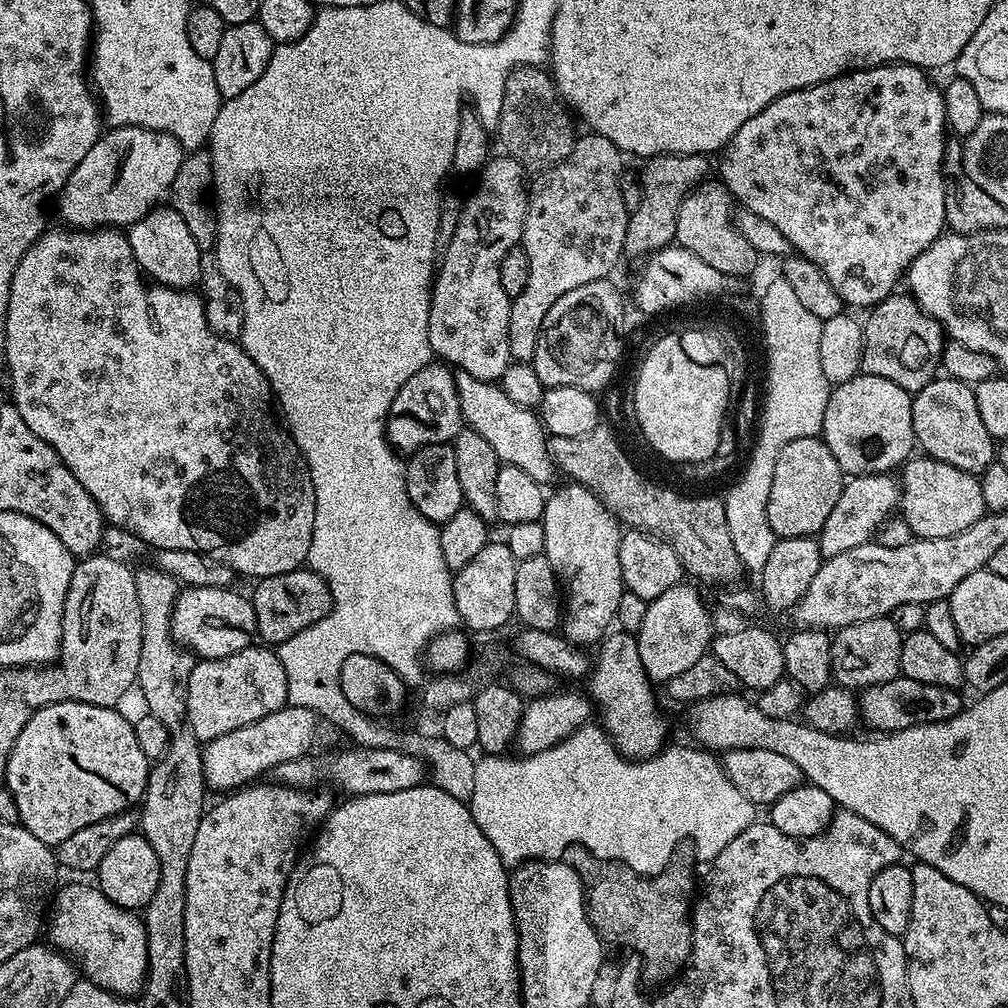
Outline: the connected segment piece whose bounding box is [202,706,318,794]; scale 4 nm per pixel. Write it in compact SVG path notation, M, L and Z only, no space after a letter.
M285 706L274 714L266 714L266 718L258 718L258 722L250 722L238 730L230 730L230 734L207 741L202 748L207 787L217 788L220 794L239 790L259 781L263 772L271 773L282 762L309 755L316 740L316 723L318 717L310 709Z

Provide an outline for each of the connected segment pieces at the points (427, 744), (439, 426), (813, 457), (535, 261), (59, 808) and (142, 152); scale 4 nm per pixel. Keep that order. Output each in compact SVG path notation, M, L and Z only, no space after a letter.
M348 702L348 728L343 730L342 734L347 739L351 739L349 741L357 747L398 750L420 758L428 767L431 781L435 787L459 800L471 799L474 790L475 759L470 758L471 755L465 749L452 746L441 736L398 732L386 724L389 723L377 717L366 715L365 712L357 710Z
M430 362L398 390L398 398L394 398L394 406L390 406L388 415L388 441L397 453L411 454L431 444L455 441L464 427L453 369L443 362Z
M820 436L794 438L794 442L778 454L778 466L774 466L774 482L766 502L770 530L774 530L778 538L815 537L826 526L826 518L830 518L830 510L834 510L845 483L844 472L824 439Z
M587 135L577 139L574 150L570 150L565 160L539 173L533 179L536 181L530 184L522 241L526 258L530 258L530 278L526 282L526 290L514 297L510 310L510 354L516 362L531 362L534 358L542 322L550 306L554 306L562 294L570 294L570 290L578 290L578 286L586 286L586 282L611 277L616 263L624 256L626 226L630 214L622 202L620 177L626 171L626 156L618 146L614 146L614 142L610 142L610 138Z
M58 702L39 708L22 726L22 734L10 750L3 779L8 779L8 792L16 803L19 823L23 824L38 842L55 846L70 838L82 826L102 818L116 816L139 805L144 799L150 762L134 738L133 721L127 720L116 708L103 708L82 702Z
M138 126L109 127L64 184L58 197L60 216L65 220L61 221L72 230L127 229L171 193L174 174L178 174L185 155L184 147L168 132Z

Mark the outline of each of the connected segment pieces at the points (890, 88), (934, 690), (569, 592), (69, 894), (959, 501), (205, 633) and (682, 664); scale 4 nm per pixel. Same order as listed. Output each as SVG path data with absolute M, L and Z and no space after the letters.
M877 64L875 68L861 68L858 72L845 72L842 76L835 76L832 80L827 80L821 84L815 84L809 88L799 88L793 92L782 94L774 102L770 102L770 106L766 106L766 110L762 110L758 114L754 114L754 118L750 118L750 122L745 122L742 130L738 130L738 134L734 134L734 138L730 138L730 142L724 145L720 160L719 179L728 187L732 193L735 203L739 205L745 212L753 212L758 214L758 218L766 218L766 222L774 222L774 226L778 226L778 230L782 230L782 234L790 242L790 246L799 255L807 258L810 262L814 262L814 266L818 266L818 270L822 270L822 274L826 274L826 282L830 282L830 286L834 286L834 290L838 290L838 294L843 298L845 305L856 308L864 308L863 310L871 310L877 304L881 304L883 300L893 295L897 291L896 283L905 279L906 273L910 265L914 262L914 258L918 258L918 254L923 252L936 241L945 231L946 225L944 215L946 214L946 202L944 201L944 145L946 143L946 125L944 123L944 94L939 87L932 85L932 80L927 71L923 68L916 68L912 64Z
M901 674L885 684L863 689L858 696L858 716L873 728L873 733L897 732L915 724L933 724L954 718L966 704L960 694L957 689L914 682L914 678Z
M568 482L544 502L544 555L562 585L562 635L577 646L599 645L613 627L625 586L618 562L621 523L586 485Z
M70 884L53 897L46 922L49 943L76 959L85 979L125 998L135 997L148 970L148 936L143 921L129 909L110 902L97 887Z
M927 454L918 456L903 465L900 499L904 521L910 526L913 537L922 540L950 538L950 534L958 534L966 530L966 526L974 526L974 522L978 522L978 518L986 512L979 479L971 472L963 472L946 462L933 460Z
M185 587L172 608L172 637L181 648L206 660L226 658L238 650L253 647L257 639L254 606L247 595L231 587Z
M681 582L670 586L670 590L658 594L658 598L648 601L646 619L642 621L639 632L635 633L636 645L638 646L638 658L642 658L642 666L646 670L649 680L657 685L664 686L670 678L675 678L678 674L683 674L698 658L709 655L710 645L714 639L712 632L712 616L708 613L708 608L704 605L704 600L700 597L700 592L696 588L691 588L687 582Z

